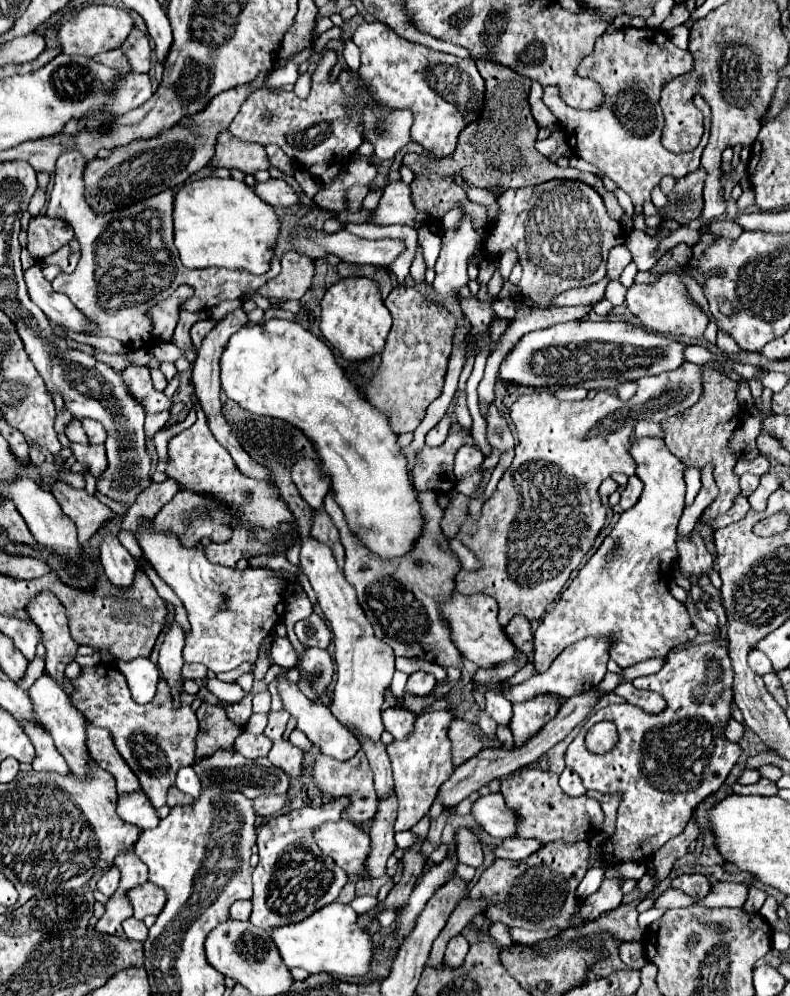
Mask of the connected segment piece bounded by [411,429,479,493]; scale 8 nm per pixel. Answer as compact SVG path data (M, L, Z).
M453 429L447 437L447 441L439 447L425 445L417 453L415 467L411 469L411 477L415 483L415 489L419 491L435 491L435 493L447 493L455 485L453 475L453 459L459 447L471 445L479 447L473 439L469 429Z

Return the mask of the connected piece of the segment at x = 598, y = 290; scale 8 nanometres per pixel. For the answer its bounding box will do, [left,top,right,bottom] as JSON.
[555,277,609,307]

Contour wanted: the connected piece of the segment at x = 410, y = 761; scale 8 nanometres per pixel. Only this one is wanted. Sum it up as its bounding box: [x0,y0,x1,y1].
[387,709,455,831]

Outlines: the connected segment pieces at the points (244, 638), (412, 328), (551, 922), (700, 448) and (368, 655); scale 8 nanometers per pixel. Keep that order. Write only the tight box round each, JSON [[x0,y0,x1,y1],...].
[[135,521,285,673],[365,287,455,433],[471,841,589,929],[663,369,743,523],[299,535,395,741]]

